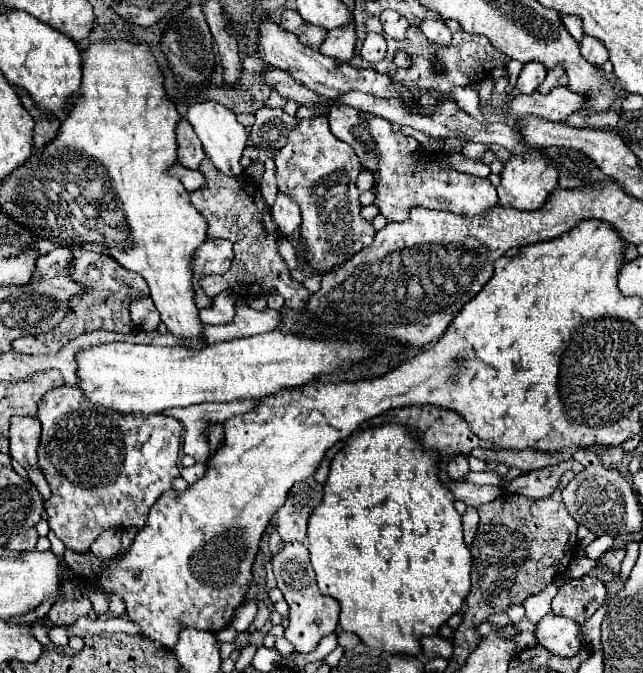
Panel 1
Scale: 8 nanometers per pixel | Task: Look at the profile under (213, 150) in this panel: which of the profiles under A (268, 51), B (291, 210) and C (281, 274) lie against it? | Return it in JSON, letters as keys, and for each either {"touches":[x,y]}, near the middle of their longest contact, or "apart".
{"A":"apart","B":"apart","C":{"touches":[221,171]}}

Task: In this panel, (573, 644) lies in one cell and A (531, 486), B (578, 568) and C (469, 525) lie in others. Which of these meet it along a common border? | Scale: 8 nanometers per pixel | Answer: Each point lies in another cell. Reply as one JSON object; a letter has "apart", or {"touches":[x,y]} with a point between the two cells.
{"A":"apart","B":"apart","C":"apart"}

